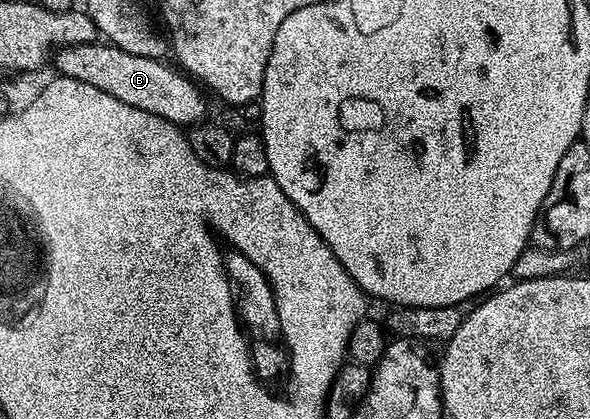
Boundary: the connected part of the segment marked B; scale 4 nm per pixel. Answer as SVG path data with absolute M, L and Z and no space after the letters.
M98 42L60 49L56 53L55 64L56 60L56 71L60 75L75 78L75 82L87 82L87 86L95 86L95 90L103 90L103 94L111 94L111 98L119 98L119 102L127 102L127 106L135 106L135 110L147 110L147 114L155 114L178 126L192 126L206 119L202 89L184 71L178 70L172 63L165 64L164 59L139 58L135 54L127 54L127 50L119 50L108 42Z

